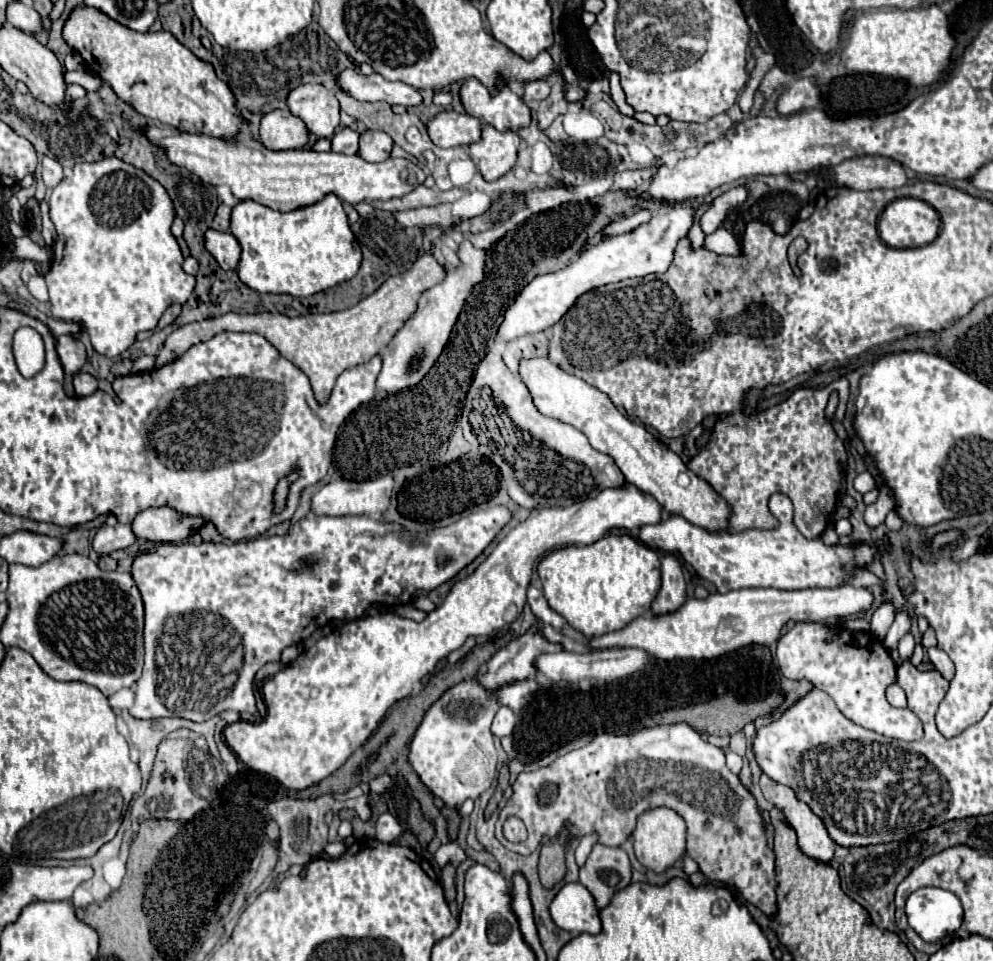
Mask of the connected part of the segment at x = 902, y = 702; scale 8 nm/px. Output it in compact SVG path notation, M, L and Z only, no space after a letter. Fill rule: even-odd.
M891 684L887 688L887 700L895 708L907 708L907 698L905 698L905 692L901 690L899 684Z

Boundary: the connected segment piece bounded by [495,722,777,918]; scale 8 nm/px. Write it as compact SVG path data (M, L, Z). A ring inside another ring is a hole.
M661 724L643 728L631 734L597 734L589 744L559 756L549 766L535 772L521 772L513 782L513 794L503 806L497 820L497 840L519 854L531 854L539 848L543 836L557 836L563 824L571 826L571 838L585 836L589 832L599 832L599 842L607 846L623 844L633 828L635 818L655 806L669 806L677 810L687 822L687 854L699 864L699 870L719 884L735 886L741 896L763 910L769 918L777 914L777 894L775 894L775 852L767 844L765 820L761 816L755 796L743 786L737 774L733 774L725 764L725 754L721 748L703 740L703 736L689 724ZM507 816L519 816L527 826L527 840L513 844L505 840L501 826Z

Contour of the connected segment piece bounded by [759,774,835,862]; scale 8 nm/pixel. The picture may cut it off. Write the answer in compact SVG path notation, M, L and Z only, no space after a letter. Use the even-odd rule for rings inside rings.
M761 774L761 790L769 802L773 802L777 808L783 810L785 820L795 828L799 848L815 860L829 862L833 858L835 842L829 838L829 832L825 830L825 824L805 802L801 802L795 796L795 790L789 786L781 786L779 782L773 782L767 774Z

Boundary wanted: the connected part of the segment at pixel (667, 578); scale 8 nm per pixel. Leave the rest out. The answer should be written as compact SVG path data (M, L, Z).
M663 554L661 558L661 588L651 606L653 614L665 614L677 610L685 602L685 580L681 564L675 554Z

